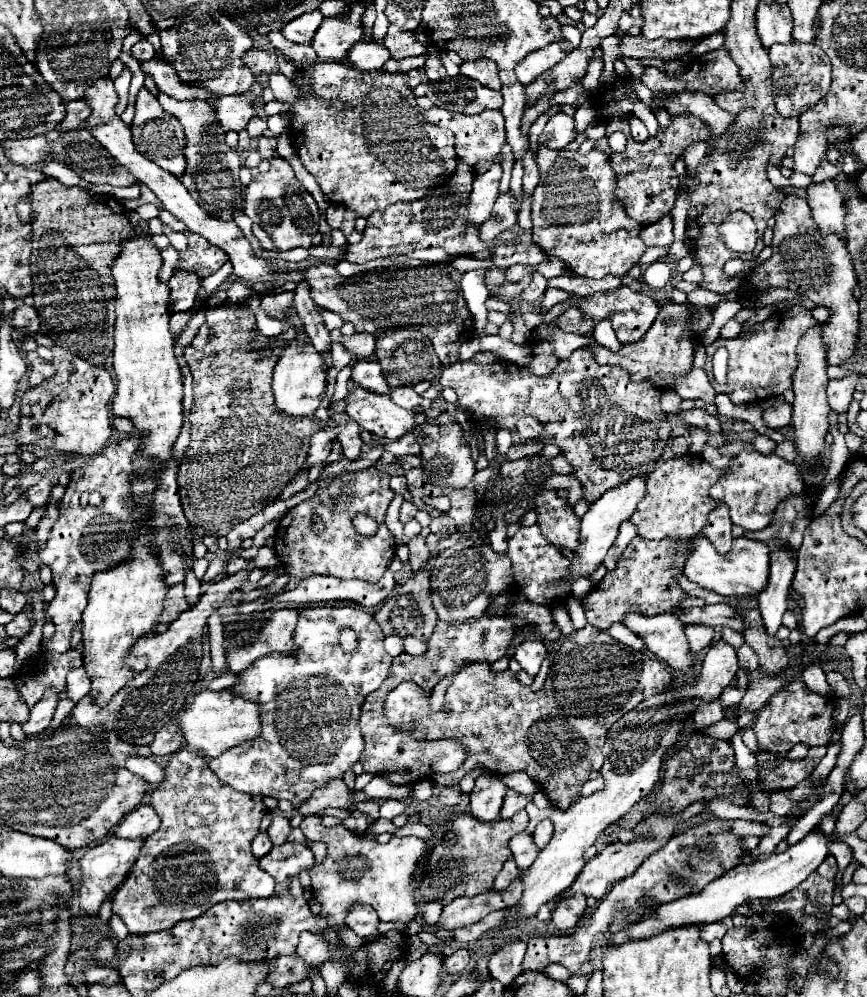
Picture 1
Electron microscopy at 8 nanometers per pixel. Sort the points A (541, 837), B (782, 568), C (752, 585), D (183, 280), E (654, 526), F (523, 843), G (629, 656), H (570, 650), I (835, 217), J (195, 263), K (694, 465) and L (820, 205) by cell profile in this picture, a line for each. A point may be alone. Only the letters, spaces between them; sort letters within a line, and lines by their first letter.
A
B
C
D
E K
F
G H
I L
J

